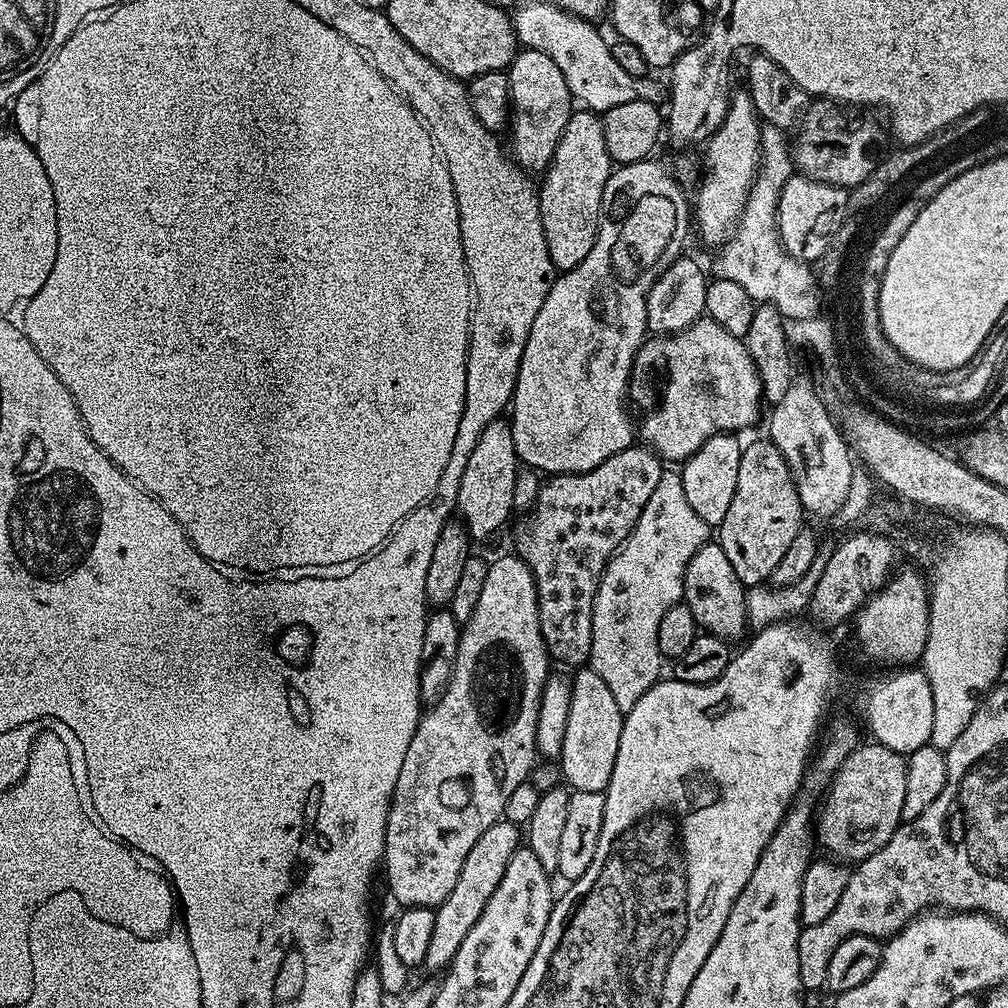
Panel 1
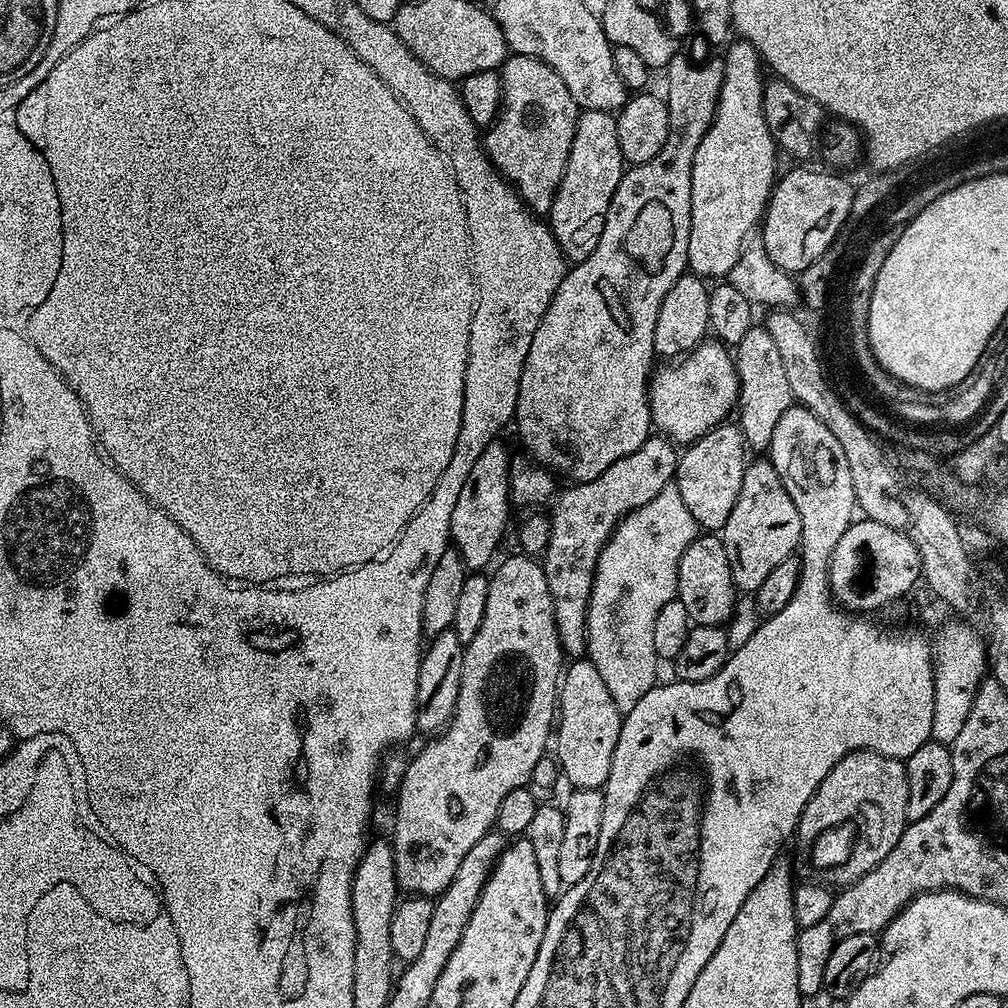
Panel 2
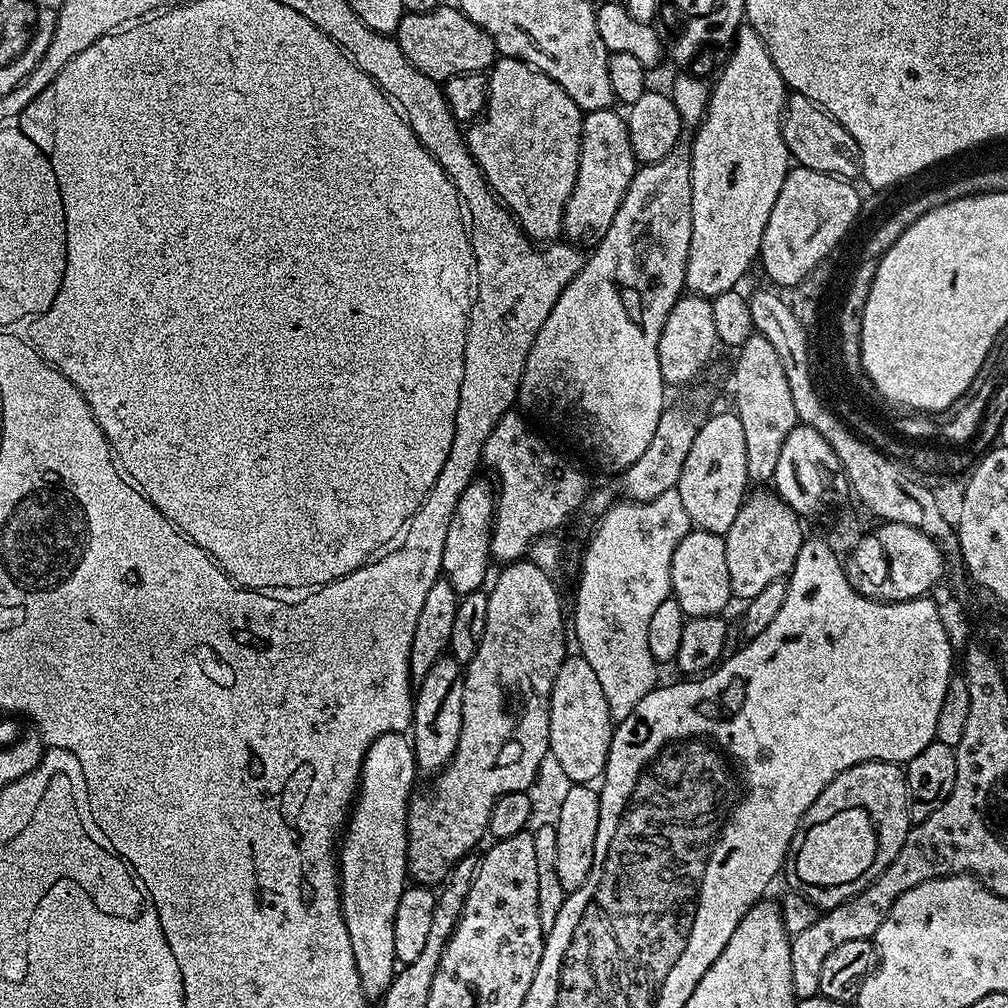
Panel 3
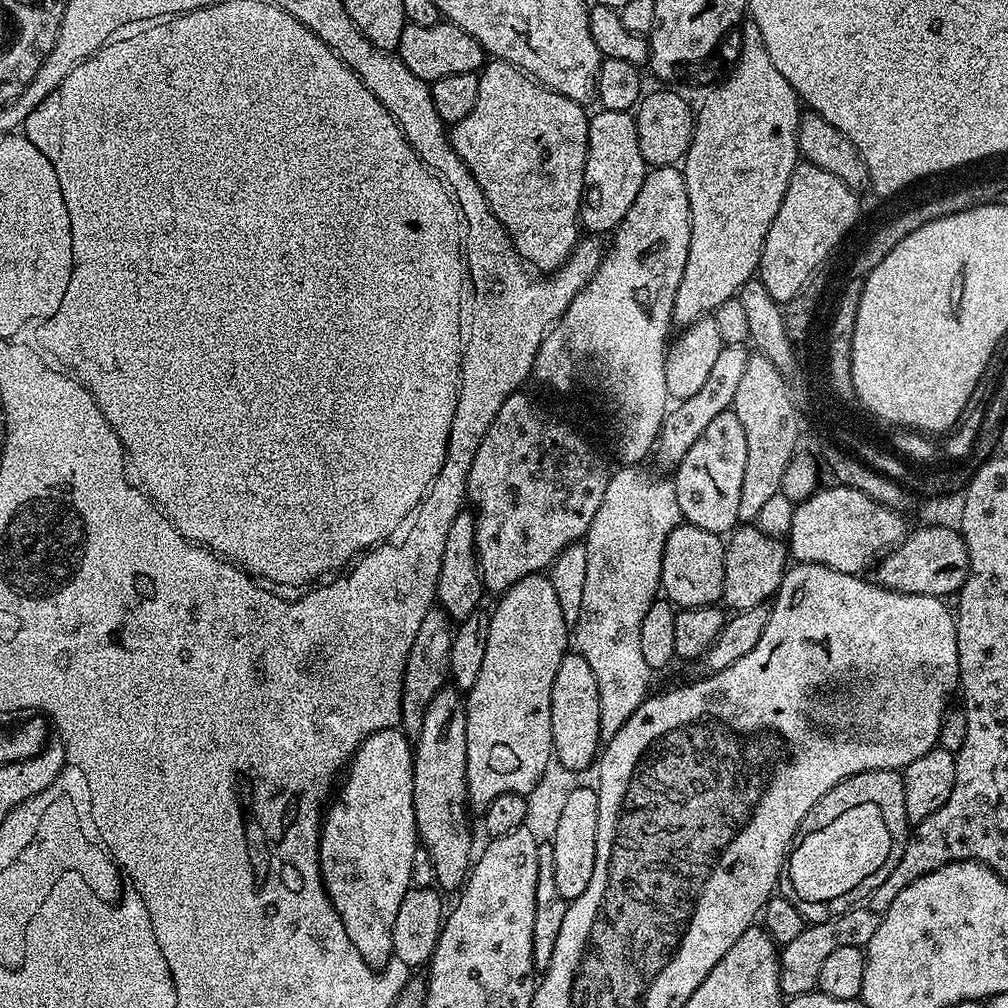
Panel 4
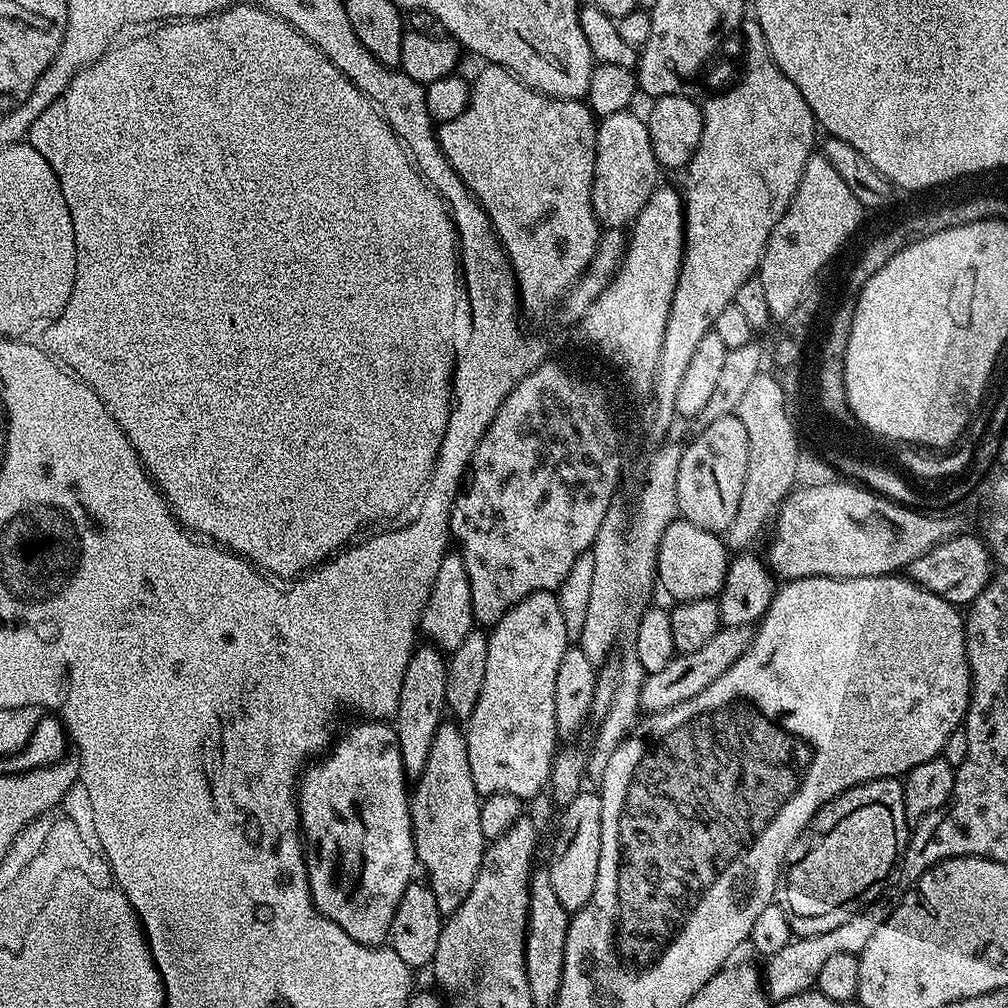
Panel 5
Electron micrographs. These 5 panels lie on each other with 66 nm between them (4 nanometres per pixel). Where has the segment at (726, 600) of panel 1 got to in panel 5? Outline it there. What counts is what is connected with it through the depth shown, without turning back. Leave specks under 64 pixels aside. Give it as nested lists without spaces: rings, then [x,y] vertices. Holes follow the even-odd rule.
[[[677,518],[670,526],[666,526],[666,534],[662,534],[662,542],[658,546],[658,554],[656,555],[656,574],[658,577],[658,584],[665,588],[666,591],[669,592],[670,595],[673,596],[673,601],[683,602],[686,600],[711,600],[713,598],[719,597],[720,591],[724,588],[724,579],[726,578],[726,574],[728,573],[728,565],[730,563],[730,552],[726,547],[723,539],[715,532],[707,532],[706,530],[702,530],[698,526],[694,526],[689,522],[689,520],[685,520],[683,518]]]

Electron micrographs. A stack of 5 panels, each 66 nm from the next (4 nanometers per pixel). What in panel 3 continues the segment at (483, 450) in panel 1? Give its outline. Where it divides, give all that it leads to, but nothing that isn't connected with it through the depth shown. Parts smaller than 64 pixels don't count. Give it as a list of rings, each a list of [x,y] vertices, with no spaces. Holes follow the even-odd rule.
[[[472,479],[470,486],[462,490],[454,518],[450,518],[450,526],[446,529],[446,546],[442,554],[443,579],[454,586],[456,595],[461,598],[471,592],[481,591],[489,579],[488,564],[492,560],[492,520],[496,516],[497,489],[491,479],[480,479]]]

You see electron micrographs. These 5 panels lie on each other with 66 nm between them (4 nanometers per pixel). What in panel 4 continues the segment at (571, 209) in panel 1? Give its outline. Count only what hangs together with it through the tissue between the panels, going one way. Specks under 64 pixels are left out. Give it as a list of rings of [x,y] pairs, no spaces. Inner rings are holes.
[[[600,110],[597,113],[597,116],[593,115],[588,121],[588,153],[580,222],[585,233],[612,234],[622,218],[626,218],[626,210],[634,206],[634,198],[638,198],[638,190],[642,190],[642,182],[650,168],[645,163],[639,146],[635,115],[618,110]]]

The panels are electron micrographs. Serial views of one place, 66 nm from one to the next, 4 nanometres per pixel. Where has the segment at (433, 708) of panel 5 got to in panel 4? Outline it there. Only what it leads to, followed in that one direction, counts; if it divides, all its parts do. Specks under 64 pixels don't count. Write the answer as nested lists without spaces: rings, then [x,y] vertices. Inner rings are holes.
[[[434,606],[422,618],[418,625],[418,634],[410,646],[410,654],[406,654],[406,666],[402,674],[402,698],[400,699],[399,727],[409,737],[415,738],[422,730],[423,718],[431,700],[445,687],[450,673],[450,646],[452,645],[453,621],[447,612],[439,606]]]

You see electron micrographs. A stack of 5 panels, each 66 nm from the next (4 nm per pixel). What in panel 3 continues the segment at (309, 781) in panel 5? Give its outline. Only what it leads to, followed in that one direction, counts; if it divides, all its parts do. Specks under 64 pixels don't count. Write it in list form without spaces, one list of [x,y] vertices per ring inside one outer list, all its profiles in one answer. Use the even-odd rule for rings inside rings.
[[[402,732],[382,734],[366,750],[364,765],[360,771],[358,791],[338,844],[338,883],[340,885],[340,909],[350,934],[350,946],[354,950],[354,966],[358,966],[358,978],[365,996],[379,998],[392,985],[398,971],[394,954],[394,913],[398,911],[398,898],[402,898],[409,883],[408,875],[408,802],[414,795],[418,769],[411,739]]]

